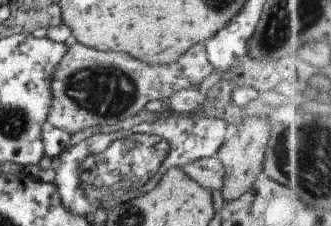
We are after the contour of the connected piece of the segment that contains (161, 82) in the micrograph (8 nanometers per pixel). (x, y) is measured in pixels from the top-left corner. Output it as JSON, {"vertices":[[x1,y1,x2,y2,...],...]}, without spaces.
{"vertices":[[70,39,69,50,56,66,50,82,52,104,47,122,69,135,94,126,116,126,144,110,150,100,168,100,180,90,198,87,214,66,208,62,205,43,192,46,176,62,152,66,118,52,98,52]]}

